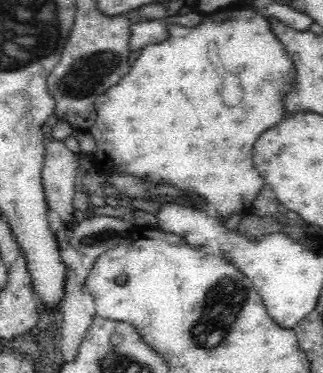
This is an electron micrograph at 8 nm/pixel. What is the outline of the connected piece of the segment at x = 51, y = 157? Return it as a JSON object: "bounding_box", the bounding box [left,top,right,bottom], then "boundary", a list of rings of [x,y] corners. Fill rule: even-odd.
{"bounding_box":[41,139,78,227],"boundary":[[[52,139],[45,143],[41,177],[47,205],[57,211],[67,227],[73,219],[73,194],[78,183],[75,157],[63,140]]]}

